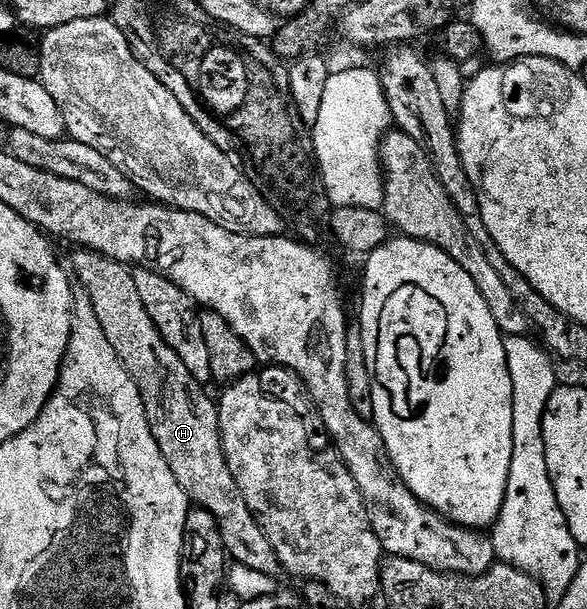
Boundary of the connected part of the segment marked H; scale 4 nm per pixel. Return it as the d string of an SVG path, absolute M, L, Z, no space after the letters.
M81 247L73 250L70 265L73 276L83 285L84 296L92 303L96 311L96 319L100 319L100 327L104 327L104 335L108 335L108 343L116 351L120 363L132 375L136 387L142 396L144 411L148 415L148 427L152 427L152 435L168 463L172 467L172 475L176 475L176 483L186 493L188 500L197 508L206 509L216 519L216 527L220 527L220 539L224 539L224 547L231 562L252 567L252 571L260 571L275 579L283 576L284 570L272 543L268 543L268 535L256 523L252 511L248 511L248 503L244 503L244 495L240 495L240 487L236 487L236 479L232 479L232 471L228 471L228 459L224 455L222 436L220 435L220 419L215 398L205 393L203 382L198 381L184 367L184 359L164 343L156 323L144 311L144 303L136 291L136 279L131 266L121 265L116 259L108 259L103 253L94 253Z

